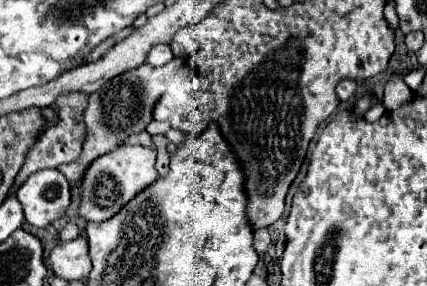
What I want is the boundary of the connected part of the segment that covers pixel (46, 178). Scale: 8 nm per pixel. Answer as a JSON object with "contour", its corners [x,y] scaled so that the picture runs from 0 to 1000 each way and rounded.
{"contour":[[[89,594],[37,664],[56,762],[84,797],[136,769],[164,713],[164,643],[136,594]]]}

